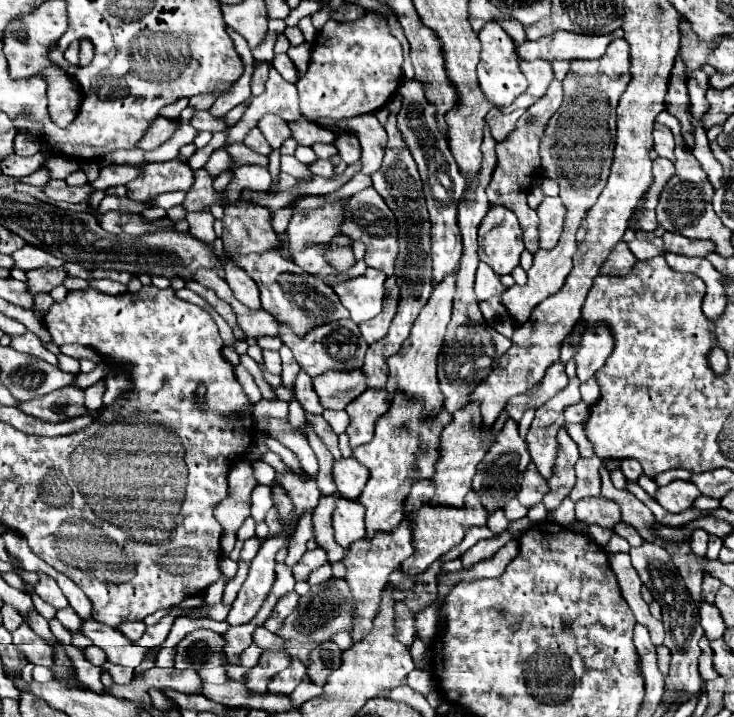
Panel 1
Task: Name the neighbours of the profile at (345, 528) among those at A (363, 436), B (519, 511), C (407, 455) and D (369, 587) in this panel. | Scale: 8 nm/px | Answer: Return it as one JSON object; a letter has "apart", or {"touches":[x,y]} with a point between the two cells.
{"A":"apart","B":"apart","C":{"touches":[364,515]},"D":{"touches":[354,542]}}

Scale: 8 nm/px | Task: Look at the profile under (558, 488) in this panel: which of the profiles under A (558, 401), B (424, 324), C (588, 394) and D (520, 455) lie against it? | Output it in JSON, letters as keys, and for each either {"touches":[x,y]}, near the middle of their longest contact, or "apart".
{"A":{"touches":[557,451]},"B":"apart","C":"apart","D":"apart"}

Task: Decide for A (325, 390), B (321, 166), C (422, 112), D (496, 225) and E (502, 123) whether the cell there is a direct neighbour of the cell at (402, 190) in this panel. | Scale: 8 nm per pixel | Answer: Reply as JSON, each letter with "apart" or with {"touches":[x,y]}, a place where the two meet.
{"A":{"touches":[366,376]},"B":"apart","C":{"touches":[421,182]},"D":"apart","E":"apart"}

